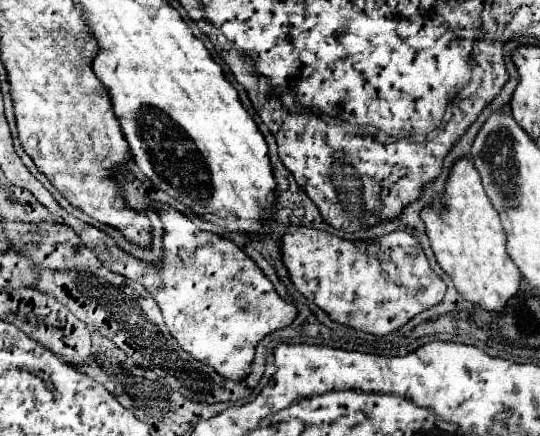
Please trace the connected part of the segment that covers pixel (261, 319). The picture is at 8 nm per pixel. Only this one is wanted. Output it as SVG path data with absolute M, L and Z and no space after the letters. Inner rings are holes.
M157 205L157 211L165 227L161 267L151 267L127 255L103 231L77 235L113 273L141 283L153 295L169 333L183 351L195 361L213 367L223 379L239 383L251 373L257 343L269 333L291 325L297 317L297 309L277 295L273 283L263 275L257 263L233 241L199 231L189 217L169 205Z

